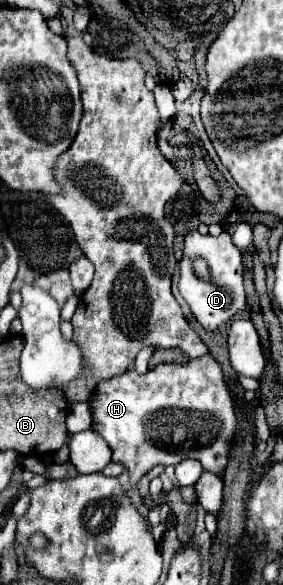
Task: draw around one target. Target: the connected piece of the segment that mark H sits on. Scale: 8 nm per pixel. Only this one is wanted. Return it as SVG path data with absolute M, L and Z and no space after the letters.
M211 354L189 360L187 364L159 364L155 370L149 370L143 376L139 376L135 370L127 370L117 378L101 380L91 410L93 430L97 430L113 450L113 462L129 470L131 484L137 484L141 476L155 466L177 466L187 458L201 462L203 470L217 476L223 474L229 464L231 446L237 432L235 404L223 380L221 366Z

